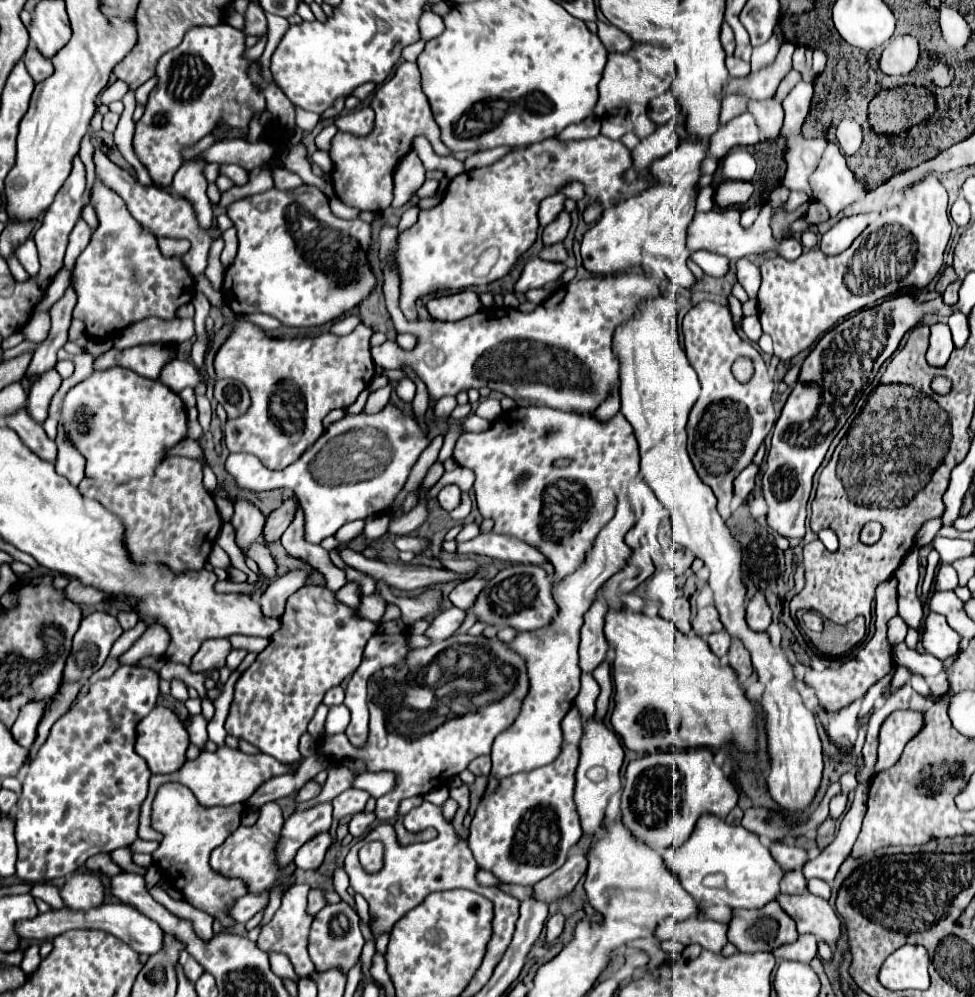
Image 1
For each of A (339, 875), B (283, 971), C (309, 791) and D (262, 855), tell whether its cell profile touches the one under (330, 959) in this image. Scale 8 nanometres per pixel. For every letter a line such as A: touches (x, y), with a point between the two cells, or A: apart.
A: touches (349, 905)
B: apart
C: apart
D: apart

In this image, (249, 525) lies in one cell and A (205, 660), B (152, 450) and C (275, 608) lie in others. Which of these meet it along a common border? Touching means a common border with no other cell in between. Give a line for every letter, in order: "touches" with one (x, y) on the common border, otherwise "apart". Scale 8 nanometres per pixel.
A: apart
B: apart
C: apart

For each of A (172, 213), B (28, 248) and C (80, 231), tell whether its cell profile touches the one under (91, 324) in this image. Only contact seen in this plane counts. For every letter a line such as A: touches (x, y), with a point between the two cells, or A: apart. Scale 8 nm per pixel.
A: touches (127, 207)
B: apart
C: touches (83, 251)

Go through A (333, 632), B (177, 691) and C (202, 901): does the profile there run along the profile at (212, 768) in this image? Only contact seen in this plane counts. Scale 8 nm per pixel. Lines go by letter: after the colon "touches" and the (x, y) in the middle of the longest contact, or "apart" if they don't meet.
A: touches (278, 759)
B: apart
C: touches (196, 799)

